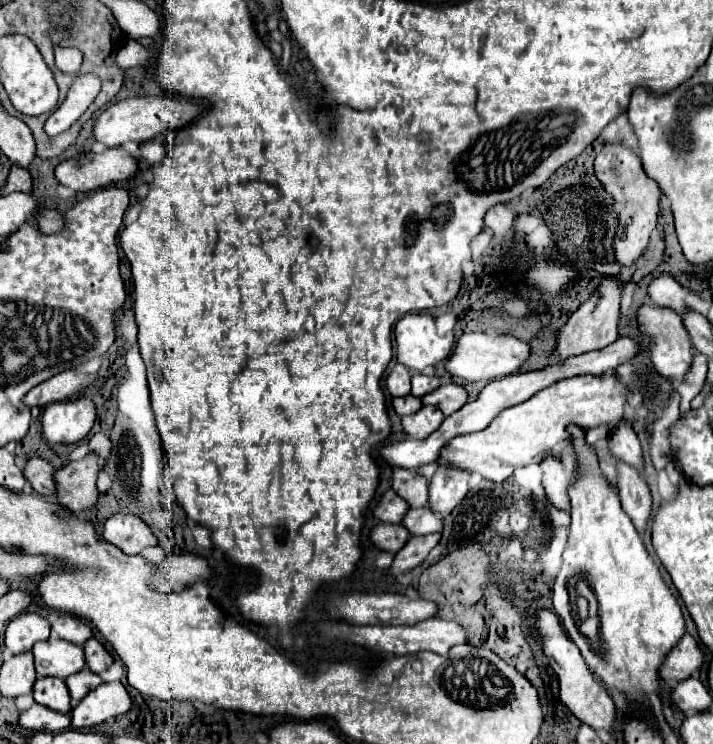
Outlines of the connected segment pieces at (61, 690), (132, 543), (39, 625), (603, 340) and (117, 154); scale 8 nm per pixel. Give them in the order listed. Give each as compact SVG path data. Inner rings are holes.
M40 677L34 685L34 701L58 711L58 713L70 713L70 693L62 679L46 679Z
M116 513L106 521L102 537L126 555L138 555L144 547L158 543L148 525L140 517L124 513Z
M24 613L18 619L12 619L6 627L4 635L4 645L10 649L14 655L26 653L34 647L34 643L44 641L50 635L50 625L44 617L36 613Z
M602 279L598 289L592 293L592 297L578 311L574 311L568 317L566 325L560 327L552 357L556 357L556 353L558 353L558 361L566 361L566 359L582 355L582 353L600 351L600 349L608 347L610 343L614 343L618 339L616 321L618 321L618 313L620 313L620 291L622 291L620 281Z
M110 147L102 153L82 153L62 161L54 175L56 179L82 193L104 189L126 181L138 173L138 159L122 147Z

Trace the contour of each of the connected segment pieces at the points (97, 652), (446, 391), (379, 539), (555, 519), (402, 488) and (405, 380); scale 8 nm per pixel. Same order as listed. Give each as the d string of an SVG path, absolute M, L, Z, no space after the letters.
M88 639L84 643L84 651L86 651L86 665L94 671L100 673L104 669L108 669L112 665L112 655L106 651L106 647L98 641L98 639Z
M448 383L448 385L442 385L438 387L436 391L428 393L422 397L422 403L424 405L434 405L438 407L446 417L452 415L454 411L462 409L468 401L468 393L462 385L456 385L456 383Z
M380 523L374 527L370 539L374 541L374 545L382 551L390 551L396 553L400 551L402 545L406 545L406 541L410 539L410 531L400 523L400 525L392 525L392 523Z
M548 505L548 513L550 513L550 525L568 525L570 523L570 513L566 511L558 511L556 507Z
M396 469L392 475L392 489L402 495L410 507L422 507L428 503L428 481L418 471Z
M398 363L392 369L392 373L388 375L386 385L388 385L388 391L392 393L392 397L408 395L410 393L410 371L408 371L408 367L404 367L404 365Z

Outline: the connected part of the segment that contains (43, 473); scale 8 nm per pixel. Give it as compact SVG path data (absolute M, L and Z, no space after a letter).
M38 457L30 459L24 469L24 475L32 483L32 489L42 495L56 495L54 473L56 473L56 469L48 461L38 459Z

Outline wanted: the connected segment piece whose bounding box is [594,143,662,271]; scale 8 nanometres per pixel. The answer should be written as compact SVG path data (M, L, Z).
M604 145L594 161L596 177L602 181L604 189L614 197L614 201L622 203L624 207L618 211L620 229L616 233L616 261L632 271L634 261L642 253L648 243L648 237L656 225L658 203L662 197L662 189L644 173L642 161L624 145Z

